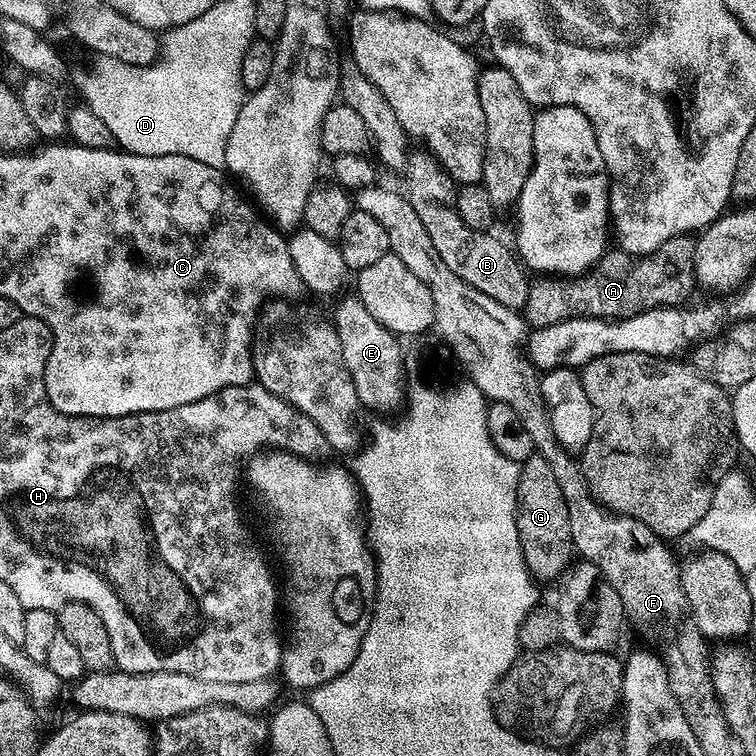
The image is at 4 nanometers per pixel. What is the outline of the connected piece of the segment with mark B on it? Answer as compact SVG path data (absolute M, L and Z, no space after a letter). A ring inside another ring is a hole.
M427 150L413 151L408 158L406 175L406 195L410 206L414 206L422 226L426 226L426 234L430 234L430 242L434 242L434 250L438 250L442 262L446 262L446 266L450 266L450 270L454 270L462 282L470 282L474 290L482 290L482 294L494 298L494 302L502 302L502 306L507 308L523 309L530 283L525 265L509 245L508 249L502 241L495 240L492 234L475 232L466 226L466 222L462 222L452 205L458 185L440 165L440 161Z

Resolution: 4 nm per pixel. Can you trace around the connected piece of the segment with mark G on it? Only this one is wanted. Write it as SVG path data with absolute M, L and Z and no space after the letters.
M535 454L520 464L516 487L516 525L524 565L533 581L556 580L560 575L561 579L574 560L570 513L566 510L566 498L562 498L562 490L550 470L550 462Z

